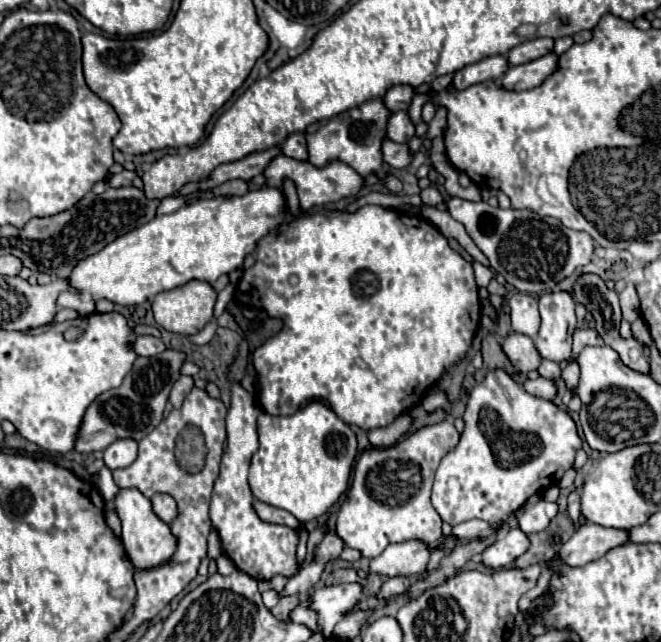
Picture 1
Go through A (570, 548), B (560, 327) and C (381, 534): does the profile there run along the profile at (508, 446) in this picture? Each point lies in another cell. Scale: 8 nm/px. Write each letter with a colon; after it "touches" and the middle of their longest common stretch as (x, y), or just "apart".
A: apart
B: apart
C: touches (434, 477)

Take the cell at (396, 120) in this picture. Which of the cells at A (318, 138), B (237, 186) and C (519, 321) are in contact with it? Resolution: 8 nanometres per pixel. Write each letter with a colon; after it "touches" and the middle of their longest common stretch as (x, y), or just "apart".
A: touches (387, 125)
B: apart
C: apart

